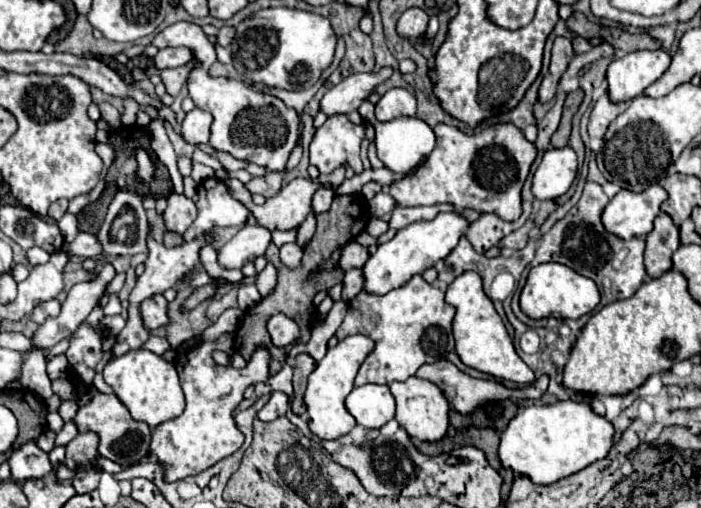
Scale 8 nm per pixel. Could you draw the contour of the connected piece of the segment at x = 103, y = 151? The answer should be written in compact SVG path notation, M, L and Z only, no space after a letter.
M97 144L97 146L95 146L95 152L101 156L101 160L103 160L103 164L105 164L105 168L103 168L103 176L105 176L107 170L109 170L109 166L111 166L111 162L113 162L113 158L115 158L115 152L113 152L113 148L107 146L107 144Z

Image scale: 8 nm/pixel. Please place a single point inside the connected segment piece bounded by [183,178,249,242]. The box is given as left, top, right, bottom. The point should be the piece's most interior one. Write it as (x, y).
(216, 208)

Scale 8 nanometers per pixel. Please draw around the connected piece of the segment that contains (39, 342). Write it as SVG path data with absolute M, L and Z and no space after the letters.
M107 264L97 278L75 284L67 294L67 300L61 304L61 314L39 326L39 330L33 334L33 344L39 348L53 348L59 340L73 334L79 324L87 320L113 278L115 268Z

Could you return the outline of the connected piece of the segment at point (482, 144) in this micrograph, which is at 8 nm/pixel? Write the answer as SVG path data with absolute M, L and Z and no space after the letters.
M447 124L435 128L437 146L427 160L417 166L415 174L393 182L389 194L395 206L429 206L429 204L453 204L461 210L475 210L479 214L497 214L511 222L521 216L521 188L529 174L529 168L537 156L535 144L527 142L523 132L513 124L501 124L487 128L481 134L467 136Z

